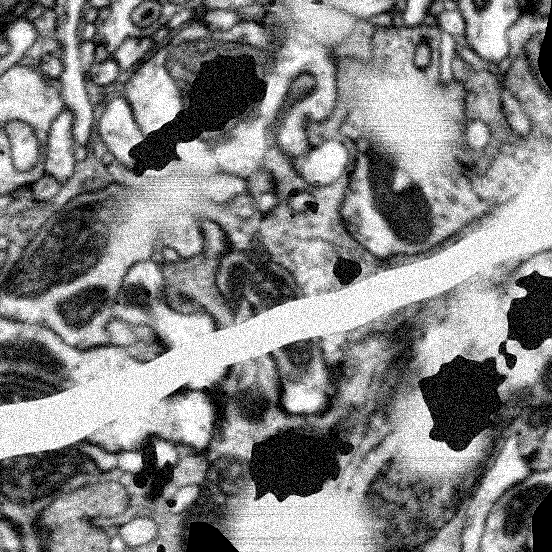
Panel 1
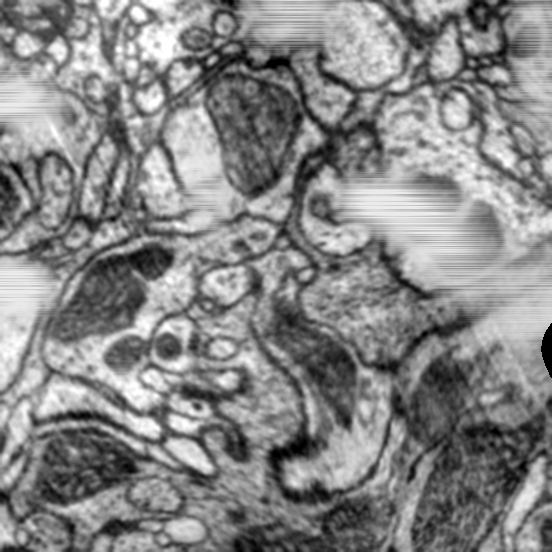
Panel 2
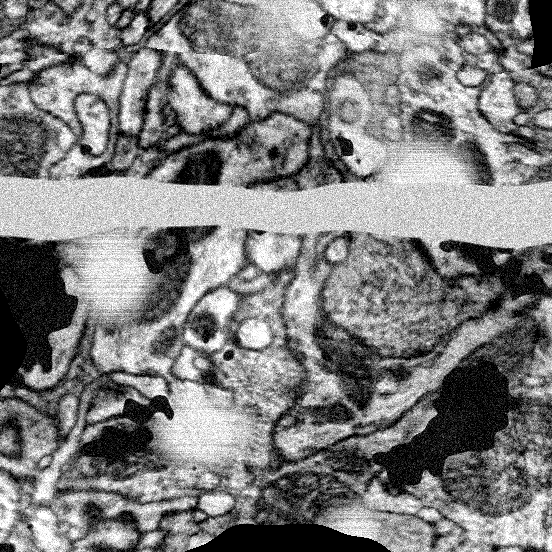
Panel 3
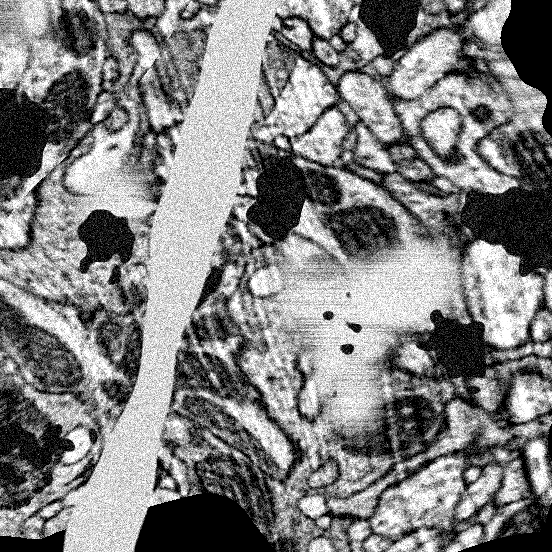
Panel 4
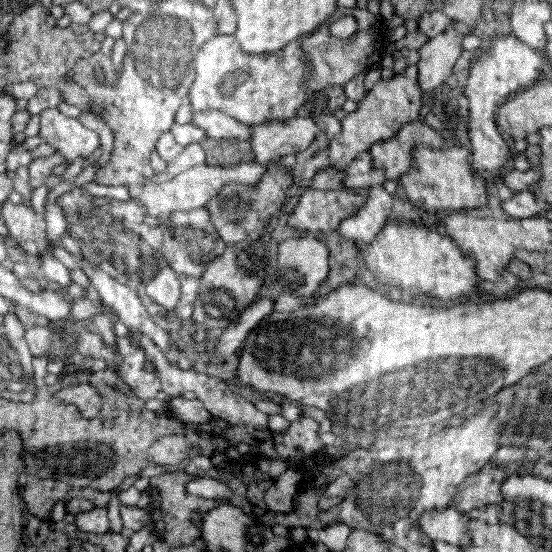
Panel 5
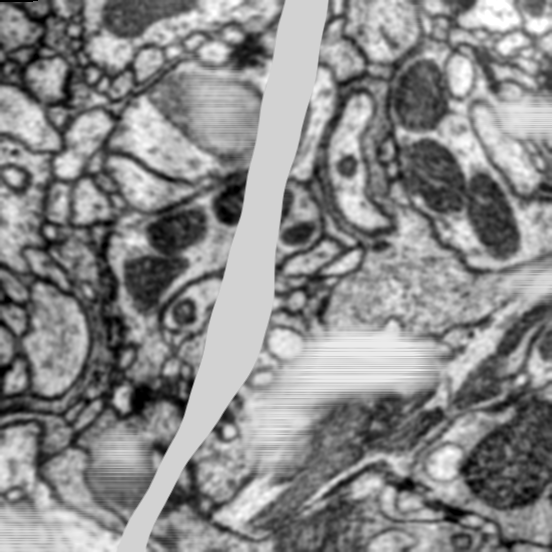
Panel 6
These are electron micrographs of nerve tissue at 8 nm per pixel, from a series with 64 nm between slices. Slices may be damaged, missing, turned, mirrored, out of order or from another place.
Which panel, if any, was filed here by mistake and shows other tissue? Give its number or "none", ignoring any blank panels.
5

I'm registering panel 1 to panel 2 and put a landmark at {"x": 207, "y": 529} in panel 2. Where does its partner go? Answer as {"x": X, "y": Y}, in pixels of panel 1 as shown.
{"x": 158, "y": 522}

